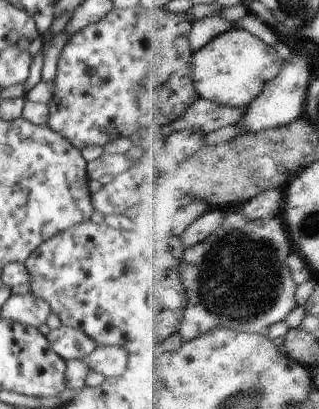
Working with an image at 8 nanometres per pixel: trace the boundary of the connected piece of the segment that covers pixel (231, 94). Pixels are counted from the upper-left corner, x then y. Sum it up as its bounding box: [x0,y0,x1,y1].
[194,29,285,107]

